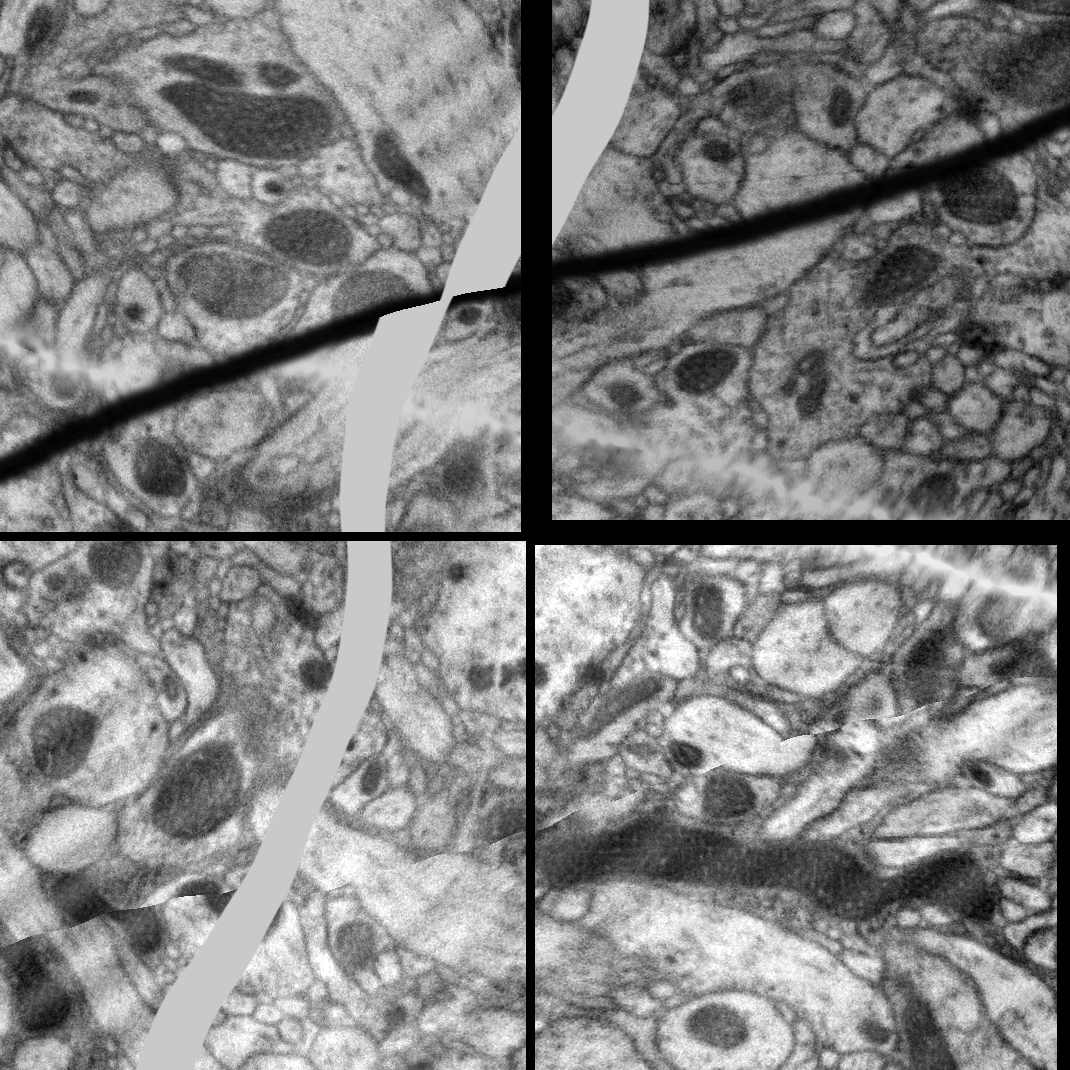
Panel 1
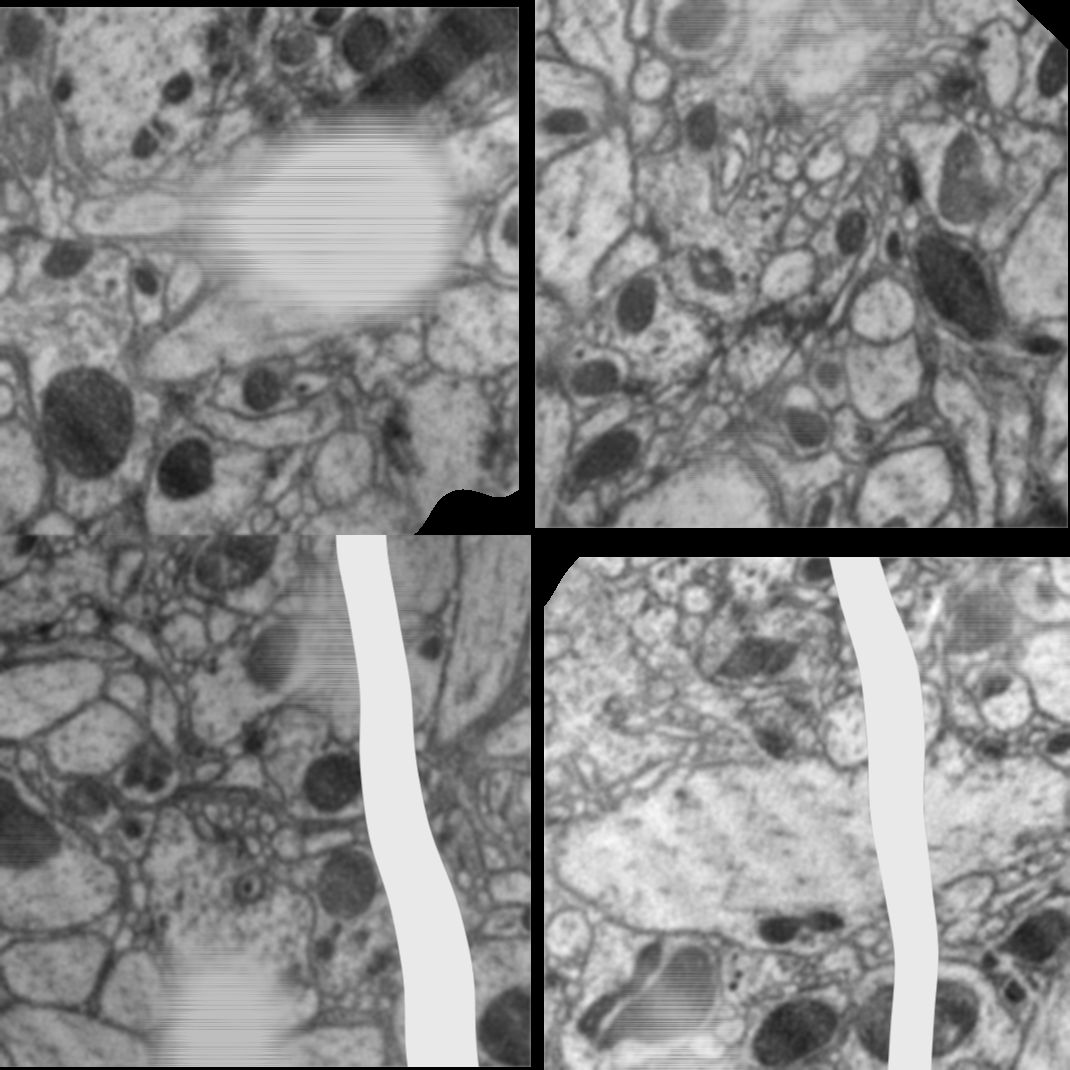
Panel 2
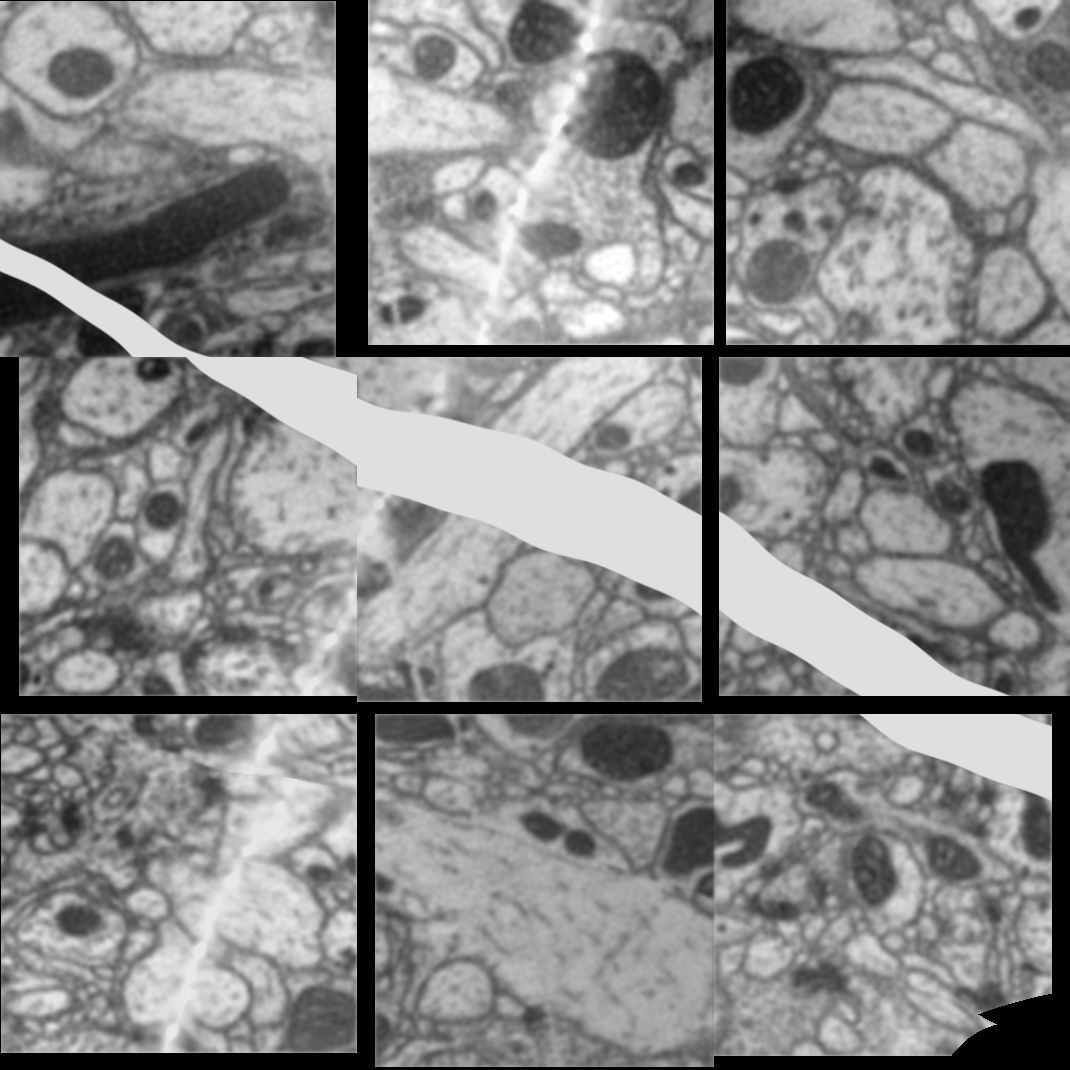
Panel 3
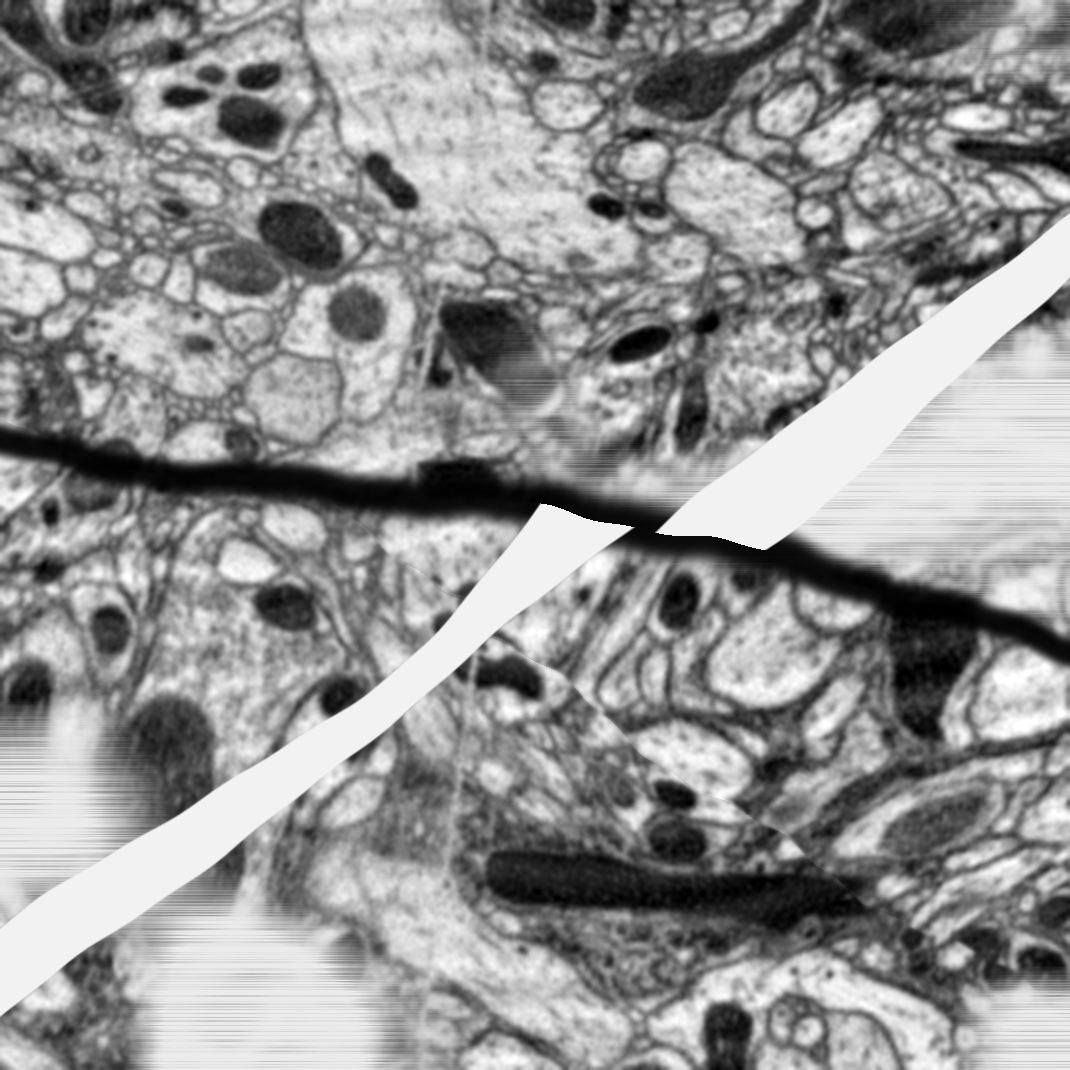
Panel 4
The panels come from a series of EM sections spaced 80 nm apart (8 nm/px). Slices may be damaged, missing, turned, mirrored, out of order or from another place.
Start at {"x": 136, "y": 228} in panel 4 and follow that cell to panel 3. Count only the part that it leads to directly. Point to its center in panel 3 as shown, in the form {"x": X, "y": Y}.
{"x": 774, "y": 678}

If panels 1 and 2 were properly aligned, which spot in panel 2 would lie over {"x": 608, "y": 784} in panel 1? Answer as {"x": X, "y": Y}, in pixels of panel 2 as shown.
{"x": 296, "y": 99}

